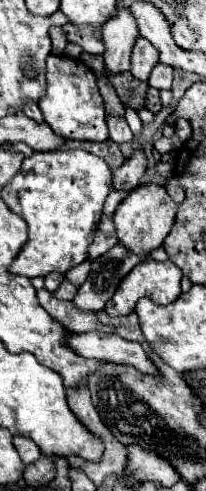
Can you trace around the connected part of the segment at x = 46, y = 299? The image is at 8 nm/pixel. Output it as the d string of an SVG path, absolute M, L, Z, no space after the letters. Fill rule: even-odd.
M38 290L36 292L36 298L40 302L40 306L56 320L60 322L66 330L72 330L72 332L114 332L110 326L104 326L96 316L94 312L82 312L82 310L76 310L72 302L62 302L62 300L56 300L52 292L48 290Z

